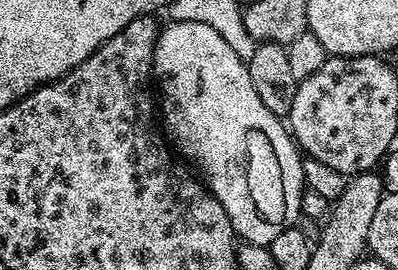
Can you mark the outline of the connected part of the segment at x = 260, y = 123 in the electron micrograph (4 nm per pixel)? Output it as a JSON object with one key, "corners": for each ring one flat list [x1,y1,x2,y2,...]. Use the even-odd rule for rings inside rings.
{"corners":[[171,20,167,24,168,26,164,25,160,29,159,35,157,36,157,44,153,52,153,64,151,65,153,78,157,83,157,94,161,99,161,122,165,127,166,137,169,139,170,145,177,151,177,154,177,149,179,149,180,155,178,154,178,157,180,159,188,158,196,166,194,169,197,171,198,177,201,179,203,185,211,191,211,195,221,204,221,208,225,208,225,216,229,216,236,235,244,243,270,247,271,241,279,233,285,232,289,227,296,225,300,221,298,219,299,209,303,206,303,194,305,195,301,151,295,145,295,139,291,137,290,129,285,125,284,119,274,115,273,112,269,112,269,109,265,108,264,101,257,96,257,91,253,88,252,77,249,74,248,63,243,61,241,56,237,56,237,52,225,42,225,38,220,33,215,32,208,25,201,23],[271,166,279,166,279,174,287,174,287,182,255,182,255,174,271,174]]}

